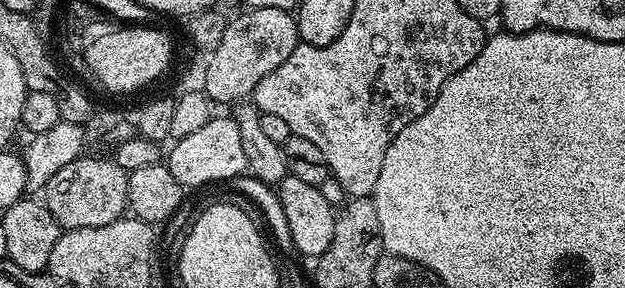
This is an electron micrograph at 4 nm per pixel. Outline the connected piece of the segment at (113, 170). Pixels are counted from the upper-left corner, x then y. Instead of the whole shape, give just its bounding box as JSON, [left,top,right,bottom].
[43,157,129,231]

